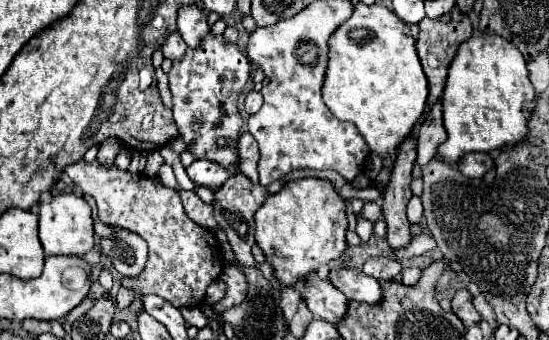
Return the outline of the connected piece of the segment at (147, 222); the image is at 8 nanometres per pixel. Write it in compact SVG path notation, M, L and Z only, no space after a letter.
M77 161L75 165L69 165L65 173L73 179L83 195L91 195L97 201L103 223L121 225L123 229L129 229L147 241L147 265L139 277L123 277L121 283L125 287L159 295L173 307L195 307L203 301L205 289L223 271L221 245L211 231L199 227L187 217L181 197L175 189L153 185L153 179L141 173L131 175L129 171L119 171L117 167L105 169L97 161Z

